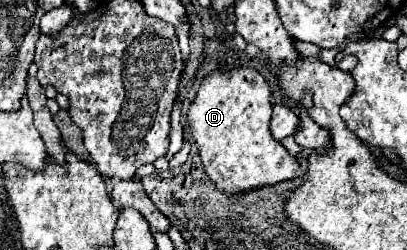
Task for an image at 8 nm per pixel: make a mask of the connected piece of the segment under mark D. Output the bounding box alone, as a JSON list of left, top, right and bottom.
[188,68,302,198]

